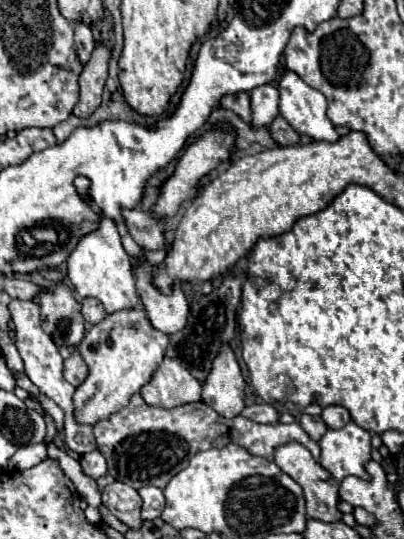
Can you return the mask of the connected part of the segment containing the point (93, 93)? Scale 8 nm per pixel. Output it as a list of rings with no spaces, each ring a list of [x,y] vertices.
[[[96,47],[88,65],[84,65],[84,71],[80,75],[80,99],[74,107],[76,117],[90,117],[100,101],[102,101],[102,89],[104,81],[108,77],[108,59],[110,51],[106,47]]]

